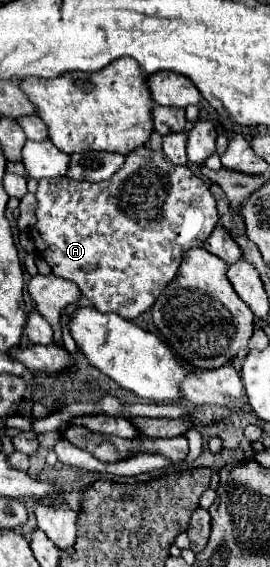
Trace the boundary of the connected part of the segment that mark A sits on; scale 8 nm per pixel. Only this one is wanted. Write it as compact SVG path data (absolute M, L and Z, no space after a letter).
M137 147L125 155L123 167L107 181L39 179L35 195L37 223L33 233L37 253L51 265L57 277L77 283L97 311L117 313L127 321L135 321L155 303L165 285L177 275L183 253L193 247L203 247L203 241L219 223L215 197L207 183L189 165L167 163L163 151L149 147Z

